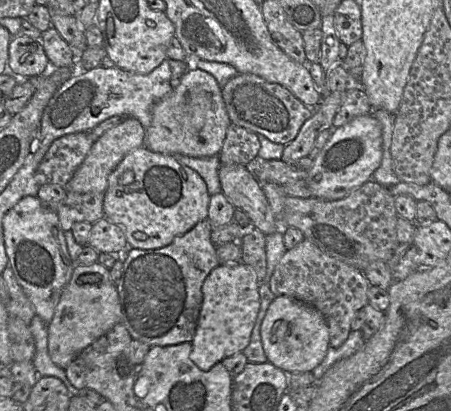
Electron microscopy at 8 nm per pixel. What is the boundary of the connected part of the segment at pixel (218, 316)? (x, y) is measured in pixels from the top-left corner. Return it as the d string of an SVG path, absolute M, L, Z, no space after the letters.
M244 263L218 265L202 287L203 302L194 338L191 360L202 371L209 371L223 359L241 353L249 344L260 309L260 283Z

